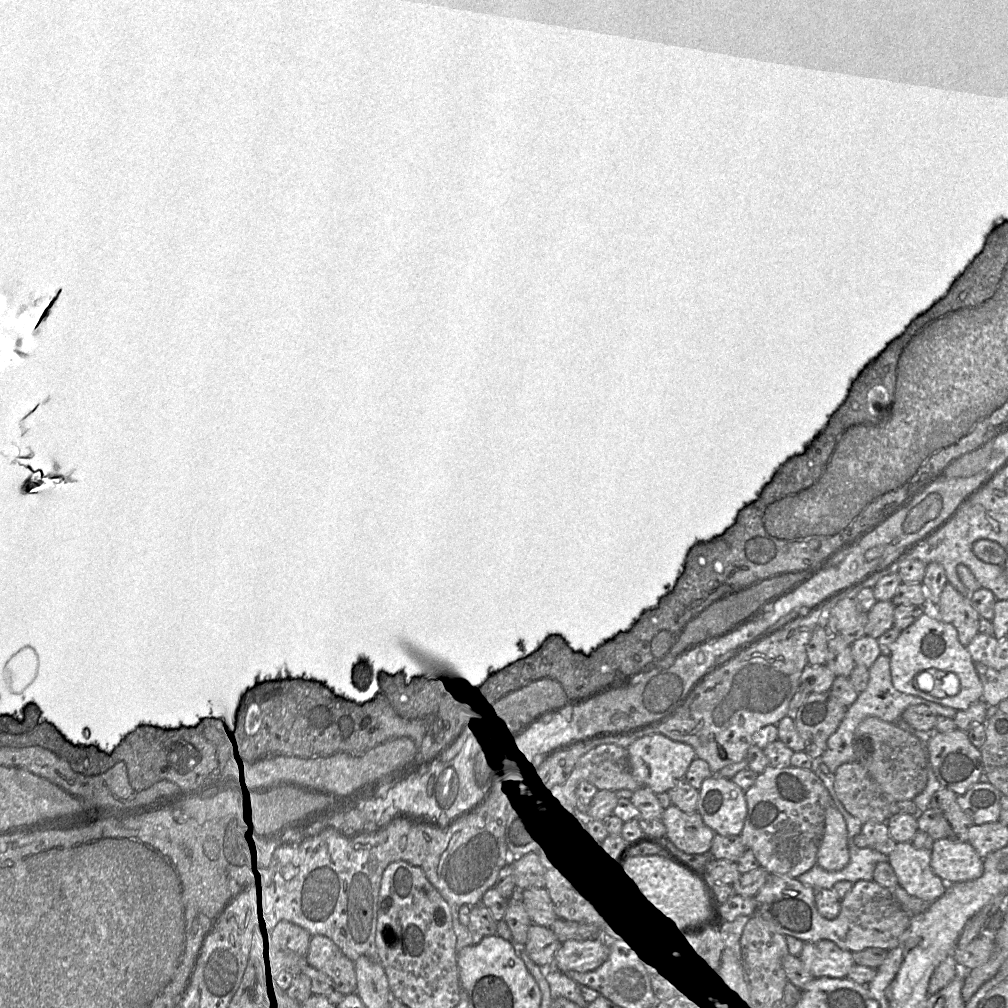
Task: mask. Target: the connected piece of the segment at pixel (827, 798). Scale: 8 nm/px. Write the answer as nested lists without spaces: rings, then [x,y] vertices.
[[[768,765],[745,795],[748,814],[740,836],[761,868],[768,874],[798,878],[816,865],[825,812],[834,800],[811,768]]]

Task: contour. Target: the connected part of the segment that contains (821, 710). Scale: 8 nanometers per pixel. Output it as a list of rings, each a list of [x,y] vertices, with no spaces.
[[[830,690],[811,693],[797,709],[794,719],[786,716],[779,721],[778,739],[793,752],[805,751],[811,759],[816,759],[823,755],[828,739],[836,731],[847,709],[848,707],[838,701]]]

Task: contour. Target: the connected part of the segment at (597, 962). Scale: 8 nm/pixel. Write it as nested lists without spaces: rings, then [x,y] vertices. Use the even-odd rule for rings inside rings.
[[[603,939],[567,941],[557,952],[554,965],[562,973],[594,971],[608,959],[610,948]]]

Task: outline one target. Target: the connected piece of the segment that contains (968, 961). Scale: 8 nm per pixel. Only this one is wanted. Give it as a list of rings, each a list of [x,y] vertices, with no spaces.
[[[983,929],[983,932],[965,948],[956,949],[955,944],[953,955],[961,970],[970,971],[989,959],[994,946],[995,932]]]

